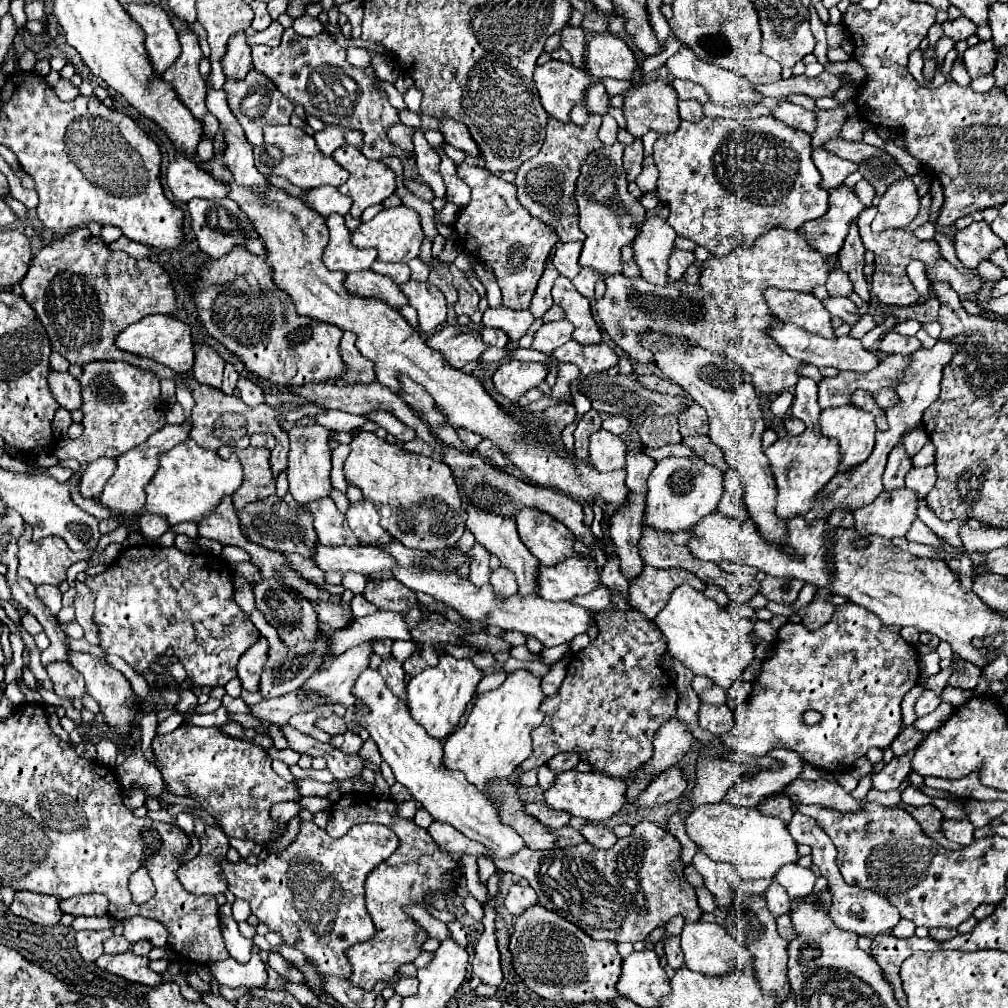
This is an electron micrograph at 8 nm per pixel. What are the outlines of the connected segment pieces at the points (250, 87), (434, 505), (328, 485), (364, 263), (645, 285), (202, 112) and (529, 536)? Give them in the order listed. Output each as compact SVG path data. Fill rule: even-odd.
M254 70L242 82L226 80L224 90L228 92L228 104L230 104L232 112L238 116L250 144L260 146L260 142L264 140L262 138L262 126L266 126L266 124L290 124L294 104L284 94L280 94L280 90L264 74Z
M360 432L350 442L350 454L344 462L344 476L374 502L382 516L382 526L414 550L440 550L456 544L466 528L462 500L450 468L434 458L412 454L374 432Z
M318 424L312 426L294 426L290 436L290 452L288 452L288 482L290 482L290 494L294 500L302 506L330 496L332 492L332 480L330 480L330 448L328 448L328 434L330 430Z
M336 214L330 216L326 222L328 230L330 230L330 242L326 246L324 252L324 266L332 272L360 272L360 270L368 270L372 266L372 262L378 258L378 252L368 248L368 250L358 250L352 246L350 242L350 230L344 224L344 216Z
M774 228L758 236L752 246L740 246L726 256L712 256L702 262L698 284L688 284L684 276L680 280L668 278L664 286L644 278L610 276L606 280L606 294L596 302L596 310L608 336L632 360L642 364L654 362L652 352L642 346L642 334L660 332L736 362L752 376L756 392L778 394L796 386L804 362L788 356L770 336L770 326L780 320L766 304L764 290L776 286L812 293L813 287L824 285L828 274L836 268L840 268L838 254L822 256L806 242L802 230Z
M180 36L180 44L182 44L182 54L178 56L176 64L172 64L168 72L164 72L164 80L172 84L178 100L194 114L198 122L202 122L208 112L204 96L206 88L198 72L202 50L196 36Z
M526 508L516 518L516 524L522 542L544 566L556 566L568 558L584 556L574 550L574 534L558 520L552 520L546 512Z

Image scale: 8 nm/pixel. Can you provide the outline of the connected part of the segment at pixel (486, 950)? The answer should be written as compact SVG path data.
M484 906L486 916L482 920L484 924L484 934L480 936L476 948L474 948L474 962L472 962L472 970L474 974L490 986L500 986L502 982L502 970L500 970L500 954L498 954L498 946L496 946L496 938L494 938L494 918L496 912L492 906Z

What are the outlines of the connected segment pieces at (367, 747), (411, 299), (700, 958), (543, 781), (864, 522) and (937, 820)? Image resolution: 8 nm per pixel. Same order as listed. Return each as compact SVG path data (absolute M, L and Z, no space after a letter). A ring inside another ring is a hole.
M368 738L366 742L364 742L364 746L360 748L360 758L366 758L366 760L370 760L372 764L376 764L376 766L380 766L382 764L382 756L380 756L380 752L378 752L378 746L374 744L374 740L372 738Z
M408 280L408 284L402 284L400 288L406 294L408 304L418 310L422 332L432 332L446 320L446 298L440 290L436 290L436 286L428 282Z
M686 922L684 924L684 930L680 934L682 938L682 952L686 956L686 966L690 970L696 970L696 972L704 972L704 974L710 974L710 976L724 976L732 970L740 970L744 968L744 964L748 962L750 954L748 950L738 944L720 924L708 924L708 922Z
M546 764L538 766L536 770L538 770L538 784L540 784L540 788L542 788L542 790L544 790L544 788L548 788L548 784L552 784L554 772L552 772L552 770L550 770Z
M910 488L900 492L882 492L872 504L854 510L854 530L862 536L856 544L868 544L866 536L880 534L884 538L906 536L918 518L918 494Z
M928 804L928 806L922 806L922 810L915 810L910 812L918 822L920 822L920 826L922 826L922 830L930 836L930 838L934 838L940 846L944 846L946 850L960 850L962 846L960 844L954 844L954 842L950 842L942 832L940 832L940 824L942 824L942 814L940 814L940 810L936 808L936 806L932 806L932 804Z

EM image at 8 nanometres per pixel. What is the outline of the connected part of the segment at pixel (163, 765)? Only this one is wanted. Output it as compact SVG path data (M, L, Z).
M182 724L172 734L156 736L152 748L170 792L196 798L226 836L268 846L272 844L272 832L280 830L280 824L270 816L272 806L288 800L298 802L302 798L296 784L282 780L272 770L272 758L262 746L252 740L232 738L220 728Z

